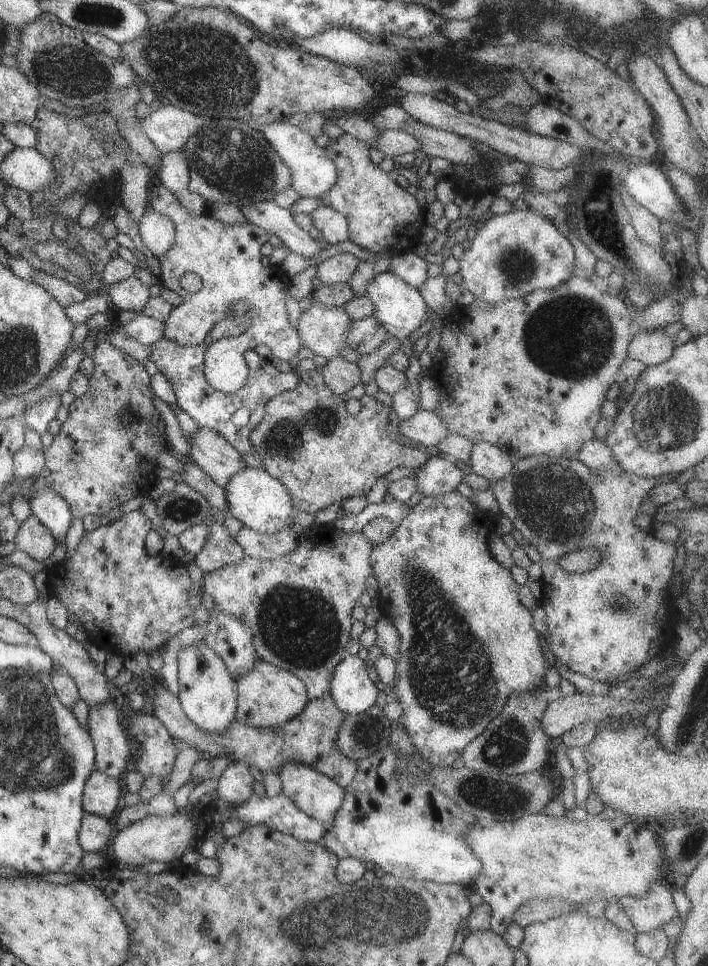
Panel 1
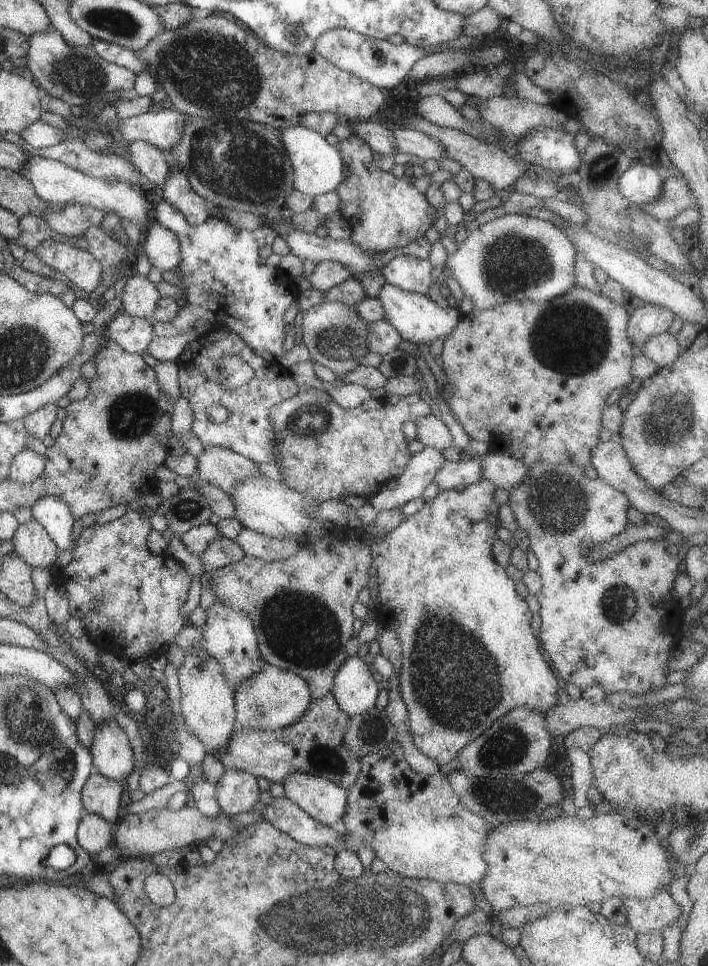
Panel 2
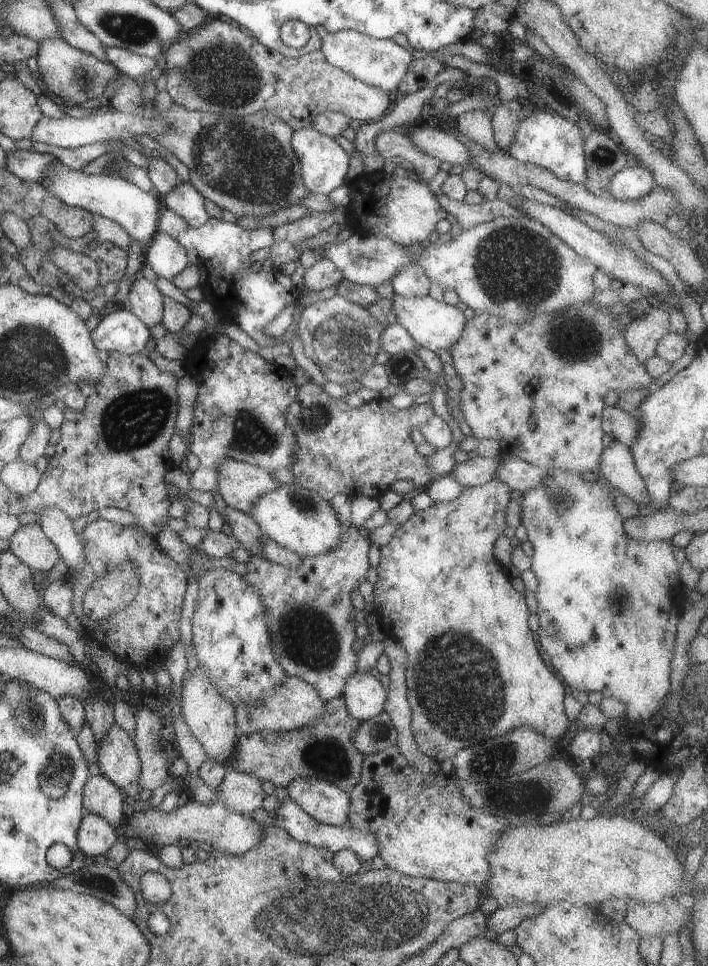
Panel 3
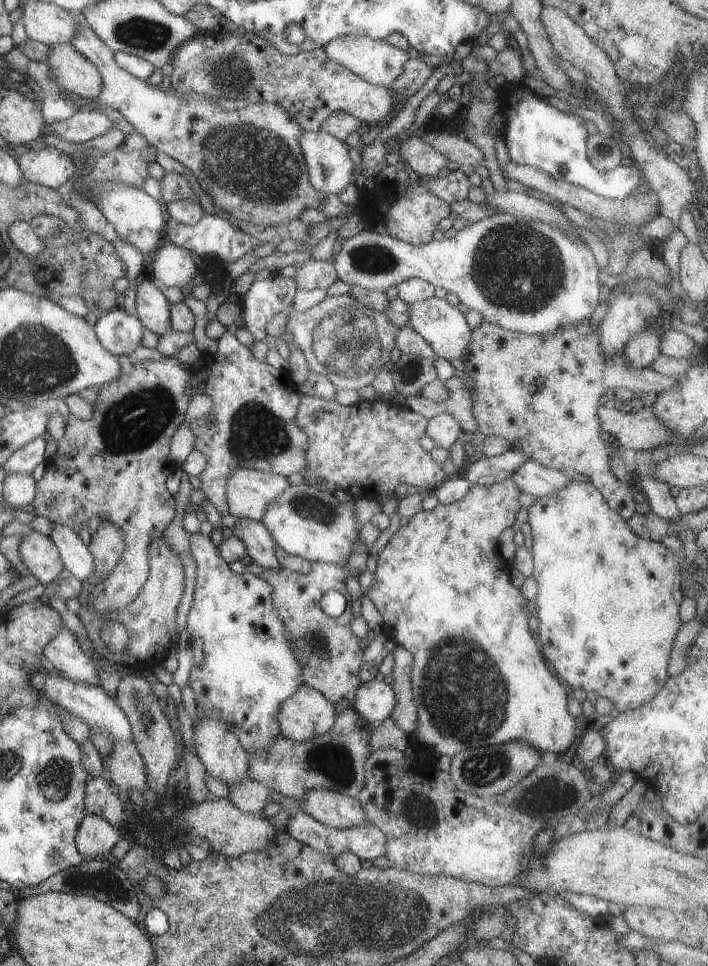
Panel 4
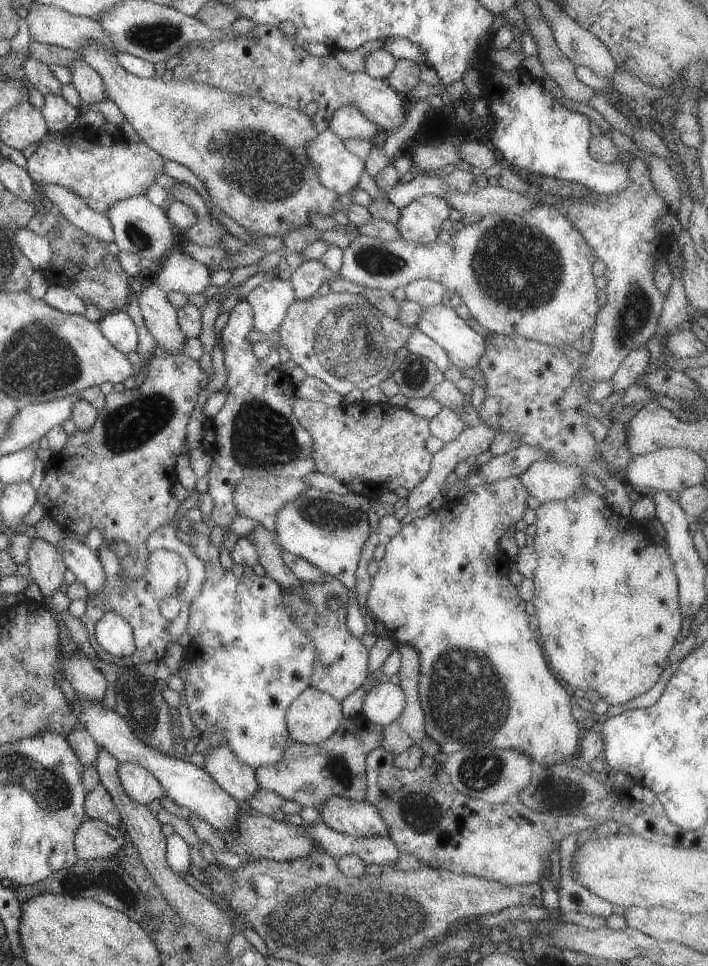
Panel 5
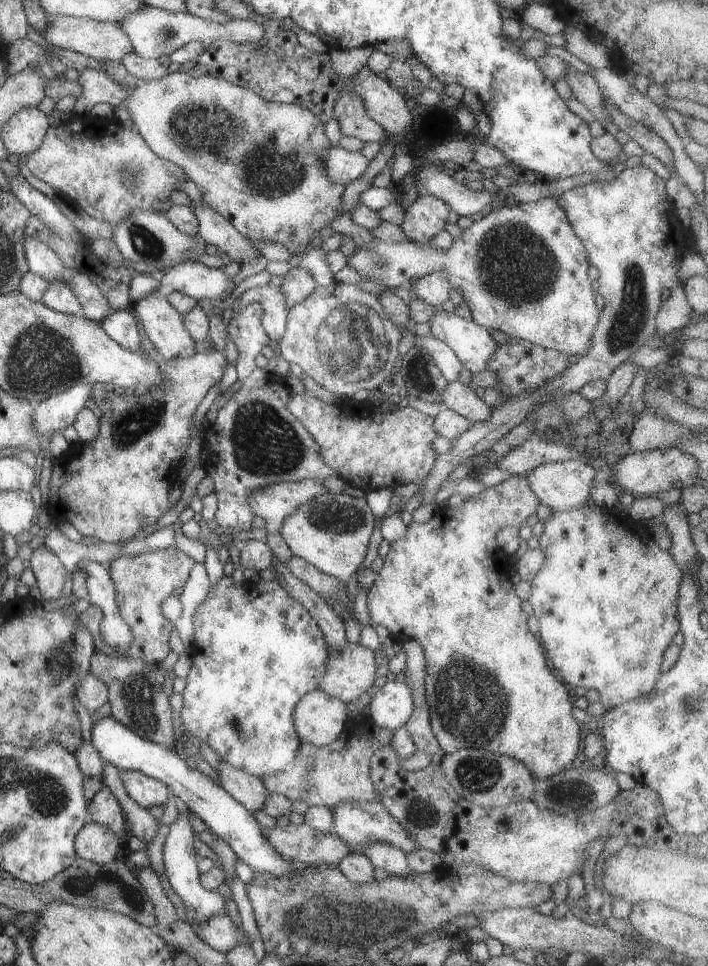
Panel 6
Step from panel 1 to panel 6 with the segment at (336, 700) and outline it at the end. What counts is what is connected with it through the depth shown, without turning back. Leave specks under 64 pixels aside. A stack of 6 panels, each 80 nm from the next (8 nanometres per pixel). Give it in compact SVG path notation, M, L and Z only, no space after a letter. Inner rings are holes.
M392 680L372 697L369 722L383 730L395 731L407 722L413 710L413 694L409 686Z

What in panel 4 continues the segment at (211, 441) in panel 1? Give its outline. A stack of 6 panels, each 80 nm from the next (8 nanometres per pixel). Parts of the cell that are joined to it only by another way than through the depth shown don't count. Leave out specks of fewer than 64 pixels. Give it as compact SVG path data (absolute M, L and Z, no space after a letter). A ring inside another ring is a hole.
M235 470L227 476L225 498L228 514L261 522L263 512L291 486L287 478L257 470Z

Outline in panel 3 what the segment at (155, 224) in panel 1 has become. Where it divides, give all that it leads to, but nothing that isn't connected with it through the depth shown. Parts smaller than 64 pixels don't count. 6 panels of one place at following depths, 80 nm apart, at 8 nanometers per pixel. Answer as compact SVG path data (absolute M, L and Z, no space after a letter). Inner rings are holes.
M158 232L153 240L143 249L142 258L157 275L167 281L181 272L187 261L185 250L167 234Z

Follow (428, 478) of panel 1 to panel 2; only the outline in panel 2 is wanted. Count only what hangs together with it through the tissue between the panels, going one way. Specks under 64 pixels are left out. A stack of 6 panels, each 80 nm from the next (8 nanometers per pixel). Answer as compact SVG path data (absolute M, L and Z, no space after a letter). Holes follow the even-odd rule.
M473 457L467 461L448 462L435 472L432 482L435 482L443 491L456 489L458 486L463 488L479 482L483 479L481 476L481 460L479 457Z

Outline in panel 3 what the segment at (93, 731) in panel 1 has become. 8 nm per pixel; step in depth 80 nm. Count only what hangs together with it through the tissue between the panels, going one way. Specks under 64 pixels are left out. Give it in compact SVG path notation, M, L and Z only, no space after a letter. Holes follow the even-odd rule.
M114 723L97 746L99 775L122 790L138 783L141 762L133 740Z

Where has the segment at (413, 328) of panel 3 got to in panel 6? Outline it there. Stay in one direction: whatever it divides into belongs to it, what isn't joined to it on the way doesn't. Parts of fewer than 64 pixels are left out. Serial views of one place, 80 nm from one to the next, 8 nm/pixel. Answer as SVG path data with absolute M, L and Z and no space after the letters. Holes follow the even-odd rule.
M439 309L428 322L430 335L449 346L463 369L470 373L481 372L487 368L489 356L495 352L497 342L489 335L485 326L449 314Z

